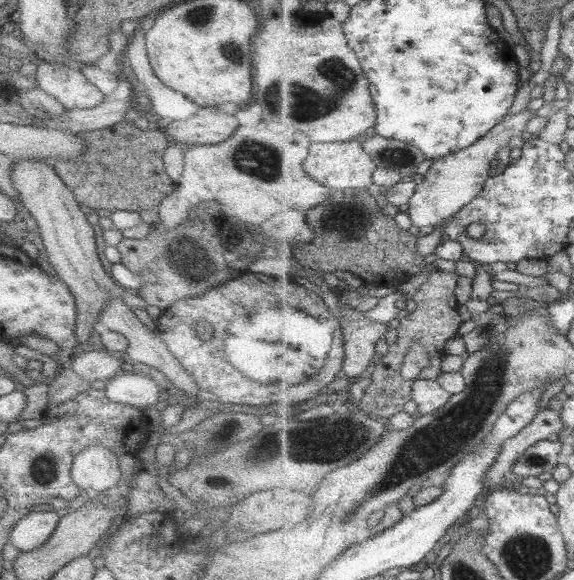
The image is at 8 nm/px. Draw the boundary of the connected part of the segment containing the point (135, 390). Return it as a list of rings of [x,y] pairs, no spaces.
[[[121,373],[108,380],[104,389],[111,401],[137,408],[161,406],[159,386],[151,375],[141,373]]]

